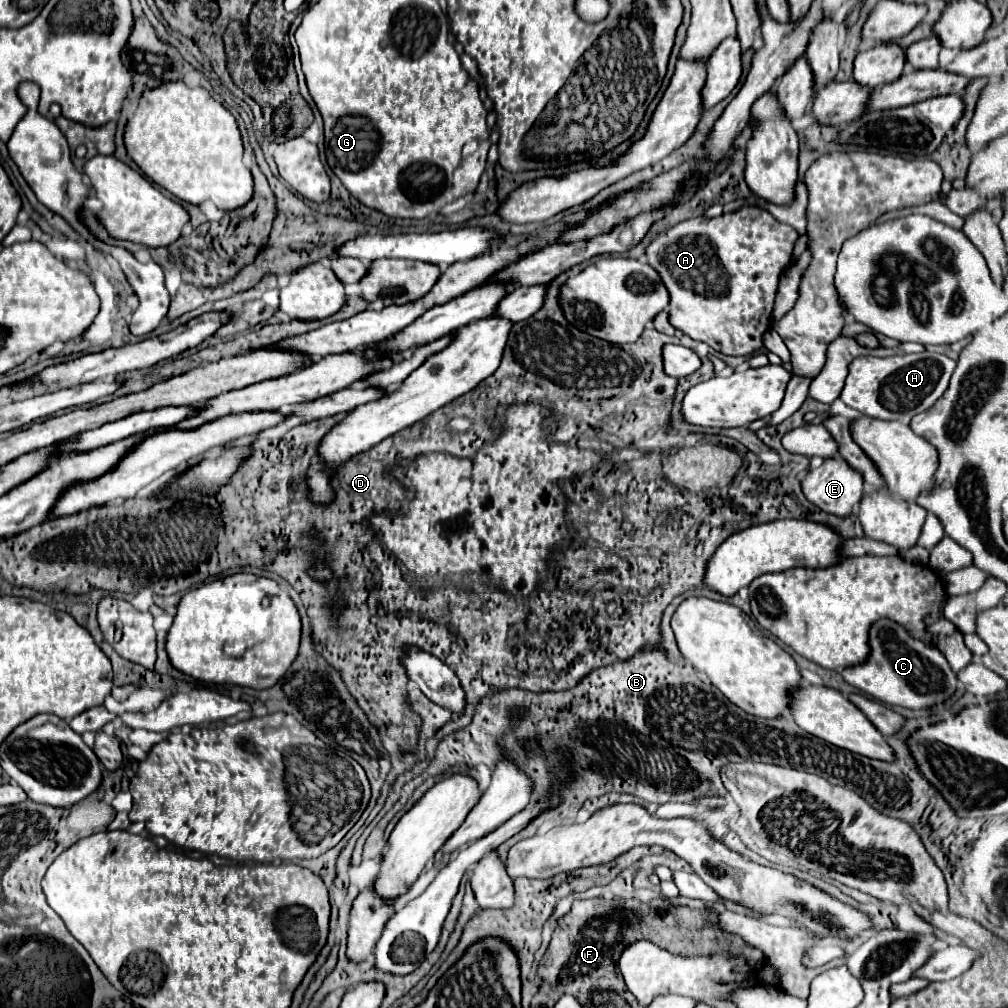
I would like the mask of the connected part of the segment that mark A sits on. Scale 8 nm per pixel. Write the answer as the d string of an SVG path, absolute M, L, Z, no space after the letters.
M744 205L738 211L724 213L716 219L688 219L662 233L650 243L646 257L670 291L670 323L688 337L704 341L724 355L750 355L758 351L762 347L762 335L770 327L770 313L780 273L790 265L798 237L800 235L794 227L780 223L766 209L756 205Z

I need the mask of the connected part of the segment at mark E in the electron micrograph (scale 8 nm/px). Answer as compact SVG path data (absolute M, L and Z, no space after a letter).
M842 457L826 459L818 469L808 471L802 491L818 509L836 517L850 517L854 505L862 501L862 475Z

